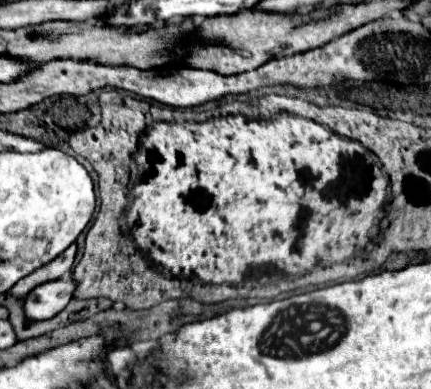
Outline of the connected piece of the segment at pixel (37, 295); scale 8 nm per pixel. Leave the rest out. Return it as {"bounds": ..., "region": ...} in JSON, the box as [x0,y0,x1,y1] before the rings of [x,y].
{"bounds":[24,277,78,321],"region":[[[64,277],[64,279],[48,281],[34,287],[26,297],[26,305],[24,305],[26,317],[30,321],[42,321],[42,319],[54,317],[70,303],[70,299],[74,297],[76,285],[78,285],[76,281]]]}

